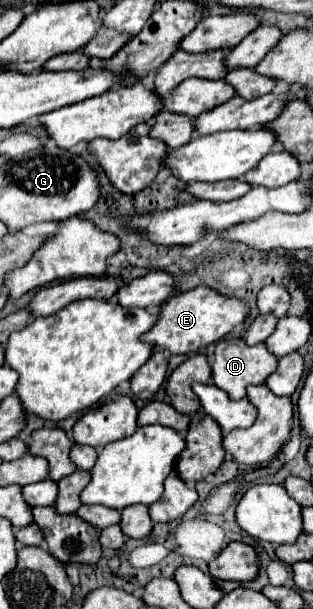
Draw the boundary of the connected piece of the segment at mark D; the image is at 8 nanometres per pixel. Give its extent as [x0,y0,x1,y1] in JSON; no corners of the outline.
[212,339,278,399]

